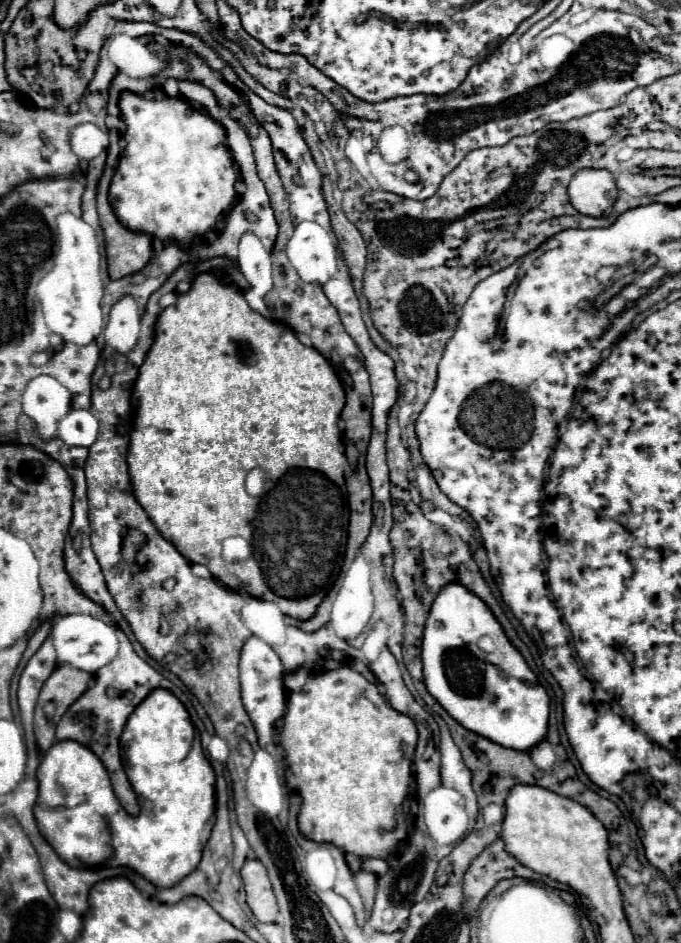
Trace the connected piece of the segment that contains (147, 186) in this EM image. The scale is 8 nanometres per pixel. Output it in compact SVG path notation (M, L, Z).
M122 91L118 107L122 121L126 123L126 149L120 155L120 163L110 183L110 205L120 223L132 231L144 231L160 241L172 239L182 247L188 247L192 239L216 229L218 219L222 219L236 201L236 167L224 143L226 131L204 109L178 97L164 95L162 99L146 99L132 91Z

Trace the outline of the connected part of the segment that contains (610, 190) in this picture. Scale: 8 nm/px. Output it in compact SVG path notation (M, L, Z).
M580 169L568 185L570 203L582 215L600 217L612 209L618 189L610 171L606 169Z

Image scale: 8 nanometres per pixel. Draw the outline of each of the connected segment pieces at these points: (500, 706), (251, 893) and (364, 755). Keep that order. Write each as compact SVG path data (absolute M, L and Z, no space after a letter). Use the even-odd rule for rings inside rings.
M458 583L446 585L428 615L424 639L422 639L422 663L424 663L424 683L428 693L438 699L438 703L468 731L474 731L502 747L510 747L516 751L530 751L540 741L546 739L548 733L548 715L550 715L550 699L544 687L538 685L536 675L528 669L520 651L508 641L500 623L494 619L492 611L486 607L482 599L470 593L466 587ZM482 637L490 637L494 643L494 651L484 651L478 647Z
M246 861L242 867L242 881L246 889L246 901L260 923L274 923L278 915L276 897L266 873L266 867L260 861Z
M348 665L312 673L298 693L288 695L288 709L280 729L280 745L286 751L290 771L298 781L302 807L298 815L300 831L314 841L328 841L346 853L362 859L386 859L406 837L402 803L408 795L412 755L416 749L416 727L410 717L394 711L378 687Z

